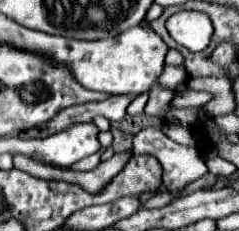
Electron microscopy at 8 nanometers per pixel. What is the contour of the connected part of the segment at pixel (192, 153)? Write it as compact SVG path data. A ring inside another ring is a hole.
M146 127L134 137L134 155L142 155L142 153L150 153L160 161L160 165L164 169L164 175L162 175L164 187L170 189L170 191L178 191L178 189L186 187L188 183L200 179L206 173L206 165L202 163L200 151L198 149L188 149L186 145L180 145L180 143L172 141L170 137L164 135L164 131L160 127Z

